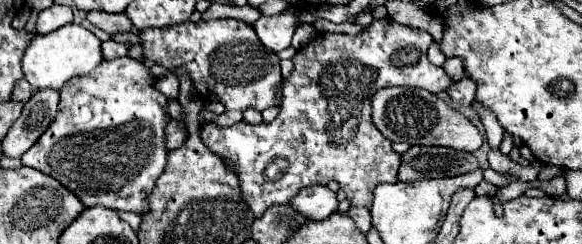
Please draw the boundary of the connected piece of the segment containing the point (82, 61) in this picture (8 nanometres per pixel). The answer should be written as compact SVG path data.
M69 23L49 35L39 35L35 41L31 41L23 57L25 79L31 83L33 89L47 87L59 91L69 79L91 73L103 61L101 43L103 41L99 37L95 37L91 31L75 23Z

